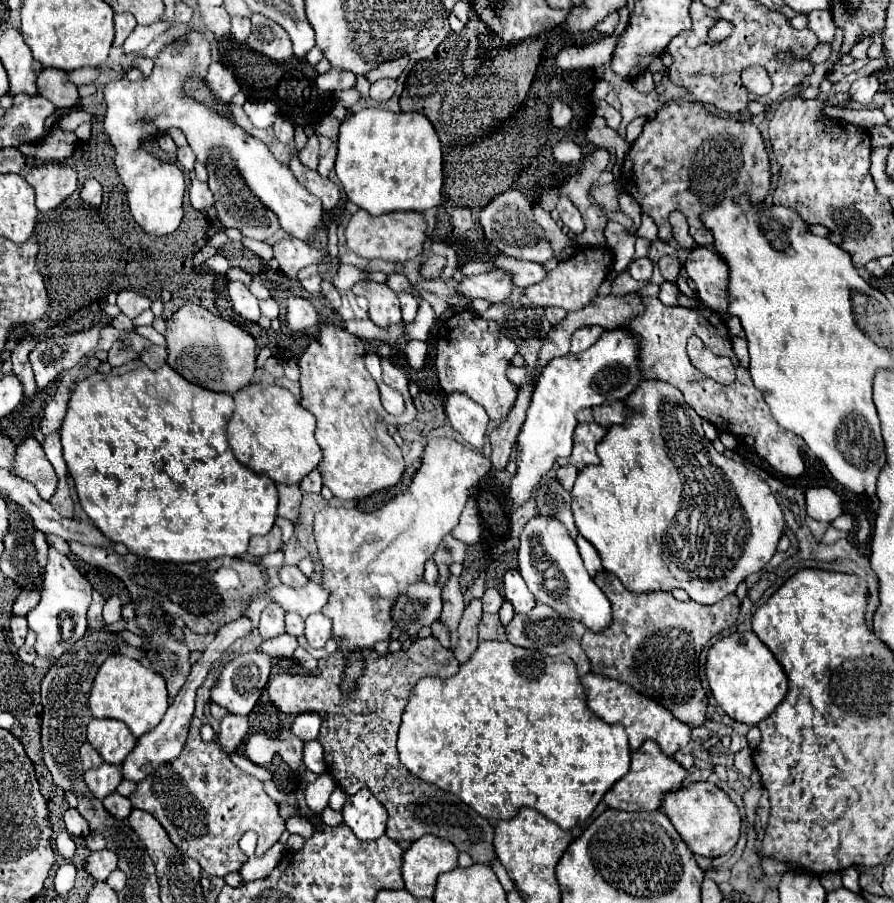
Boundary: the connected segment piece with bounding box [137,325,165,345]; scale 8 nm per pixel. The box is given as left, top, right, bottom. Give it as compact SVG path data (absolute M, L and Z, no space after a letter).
M149 325L149 327L139 327L137 333L139 333L139 335L145 335L145 337L147 337L151 343L155 343L155 345L165 345L165 337L163 337L161 333L157 333L151 325Z

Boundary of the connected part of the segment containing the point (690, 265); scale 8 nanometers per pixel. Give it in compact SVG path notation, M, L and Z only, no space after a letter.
M697 247L691 249L685 261L685 269L689 279L695 283L699 299L707 303L711 309L719 311L727 305L727 279L729 271L723 259L711 249Z

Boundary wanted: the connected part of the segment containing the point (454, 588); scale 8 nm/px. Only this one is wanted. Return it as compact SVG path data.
M451 577L447 585L443 587L443 625L449 631L455 631L459 625L459 619L463 615L465 601L459 591L459 579Z

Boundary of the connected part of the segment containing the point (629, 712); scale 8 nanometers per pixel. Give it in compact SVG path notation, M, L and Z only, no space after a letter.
M587 673L581 681L587 689L589 709L607 723L623 725L629 735L631 751L637 751L647 739L653 739L659 743L661 751L671 757L673 753L677 753L679 749L683 749L691 741L691 727L687 723L679 723L679 719L669 709L665 709L657 701L641 695L633 687L629 687L621 681L609 679L605 675L597 675L597 673Z

